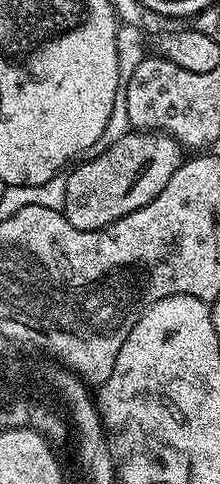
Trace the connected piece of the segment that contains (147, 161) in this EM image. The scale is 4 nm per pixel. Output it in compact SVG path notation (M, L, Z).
M131 132L120 140L111 141L108 146L107 150L99 149L90 156L95 158L87 157L78 164L83 166L75 165L65 175L67 195L63 211L72 228L104 230L113 222L144 208L164 192L164 184L172 180L184 161L183 147L176 139L161 132Z

